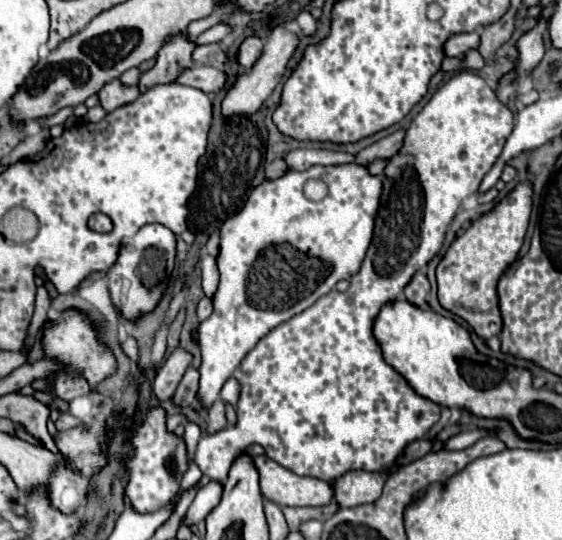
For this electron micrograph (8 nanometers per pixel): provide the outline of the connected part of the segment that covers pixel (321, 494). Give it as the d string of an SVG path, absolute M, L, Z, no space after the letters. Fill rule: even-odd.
M266 455L254 457L260 475L260 491L268 501L290 507L326 505L332 501L334 491L330 483L316 477L300 477Z

